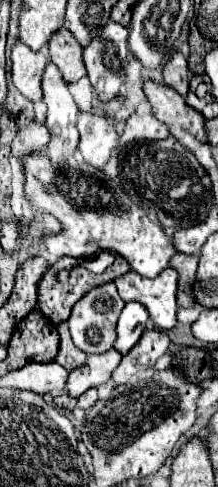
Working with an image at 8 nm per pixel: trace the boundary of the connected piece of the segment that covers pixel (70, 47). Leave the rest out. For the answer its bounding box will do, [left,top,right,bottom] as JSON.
[49,27,85,83]

